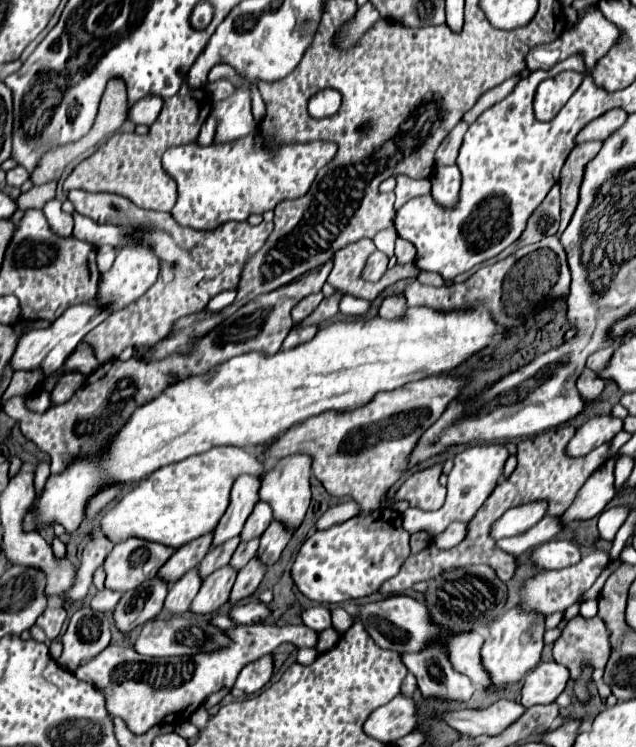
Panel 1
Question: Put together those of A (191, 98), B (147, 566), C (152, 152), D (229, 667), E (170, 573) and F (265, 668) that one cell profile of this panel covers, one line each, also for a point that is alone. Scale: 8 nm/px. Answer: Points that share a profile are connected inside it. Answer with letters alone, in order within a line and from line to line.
A C
B
D
E
F

